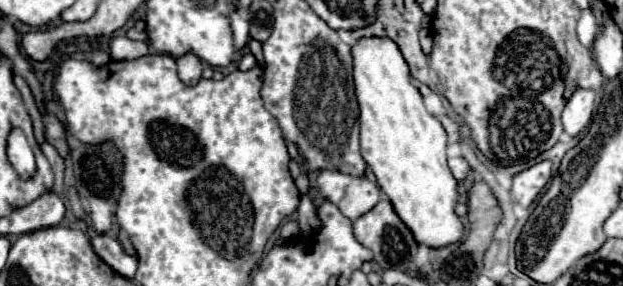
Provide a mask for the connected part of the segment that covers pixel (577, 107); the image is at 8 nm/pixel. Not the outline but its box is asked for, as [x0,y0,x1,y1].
[562,87,596,137]

